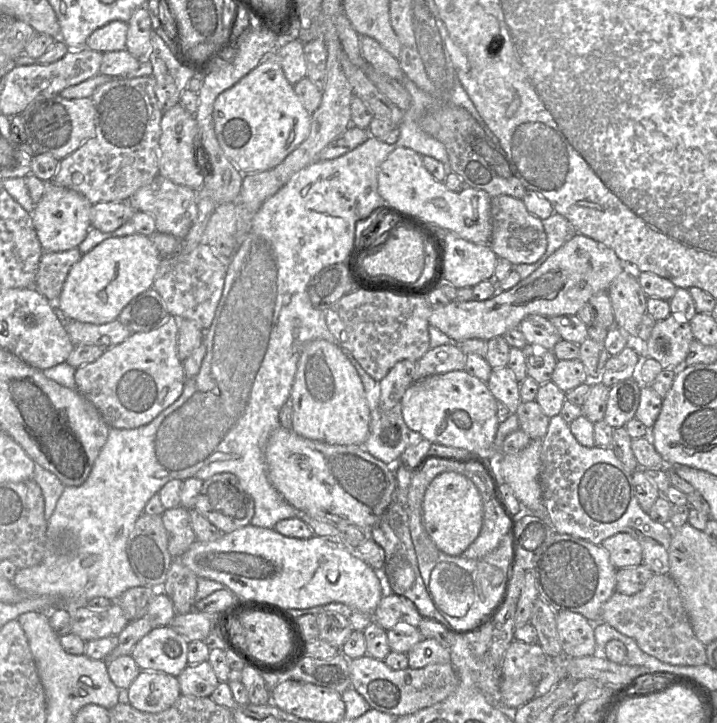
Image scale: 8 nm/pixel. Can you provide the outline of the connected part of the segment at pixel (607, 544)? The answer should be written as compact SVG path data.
M617 533L601 543L610 556L616 569L623 569L642 564L642 548L640 543L628 533Z

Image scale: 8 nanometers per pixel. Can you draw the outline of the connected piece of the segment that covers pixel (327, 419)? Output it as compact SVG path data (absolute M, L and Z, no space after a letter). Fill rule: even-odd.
M314 340L304 347L290 395L292 431L297 435L328 444L363 446L370 431L370 409L362 381L345 351L348 350L326 340Z

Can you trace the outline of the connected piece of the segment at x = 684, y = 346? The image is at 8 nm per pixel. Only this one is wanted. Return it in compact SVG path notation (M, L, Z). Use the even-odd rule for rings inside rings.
M670 314L656 321L648 340L639 344L641 358L652 358L665 370L679 370L694 340L689 322Z

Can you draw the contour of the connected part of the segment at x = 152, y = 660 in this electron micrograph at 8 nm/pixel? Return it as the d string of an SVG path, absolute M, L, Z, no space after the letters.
M169 625L153 628L133 647L130 655L141 670L161 671L178 677L188 666L189 642Z

